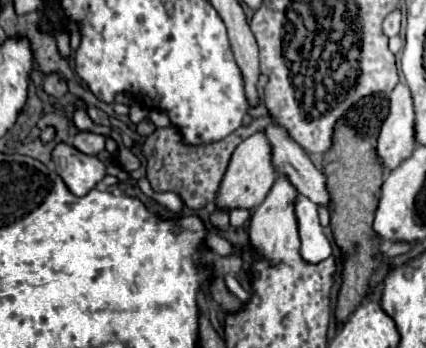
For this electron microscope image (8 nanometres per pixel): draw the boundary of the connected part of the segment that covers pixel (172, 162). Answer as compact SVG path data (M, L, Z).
M259 117L245 127L239 127L223 141L217 141L211 145L199 145L199 147L185 145L175 127L155 129L141 145L141 151L147 159L147 181L151 183L151 189L153 191L177 191L189 209L201 209L213 203L235 147L247 137L251 137L253 133L263 131L269 123L271 123L269 117Z

